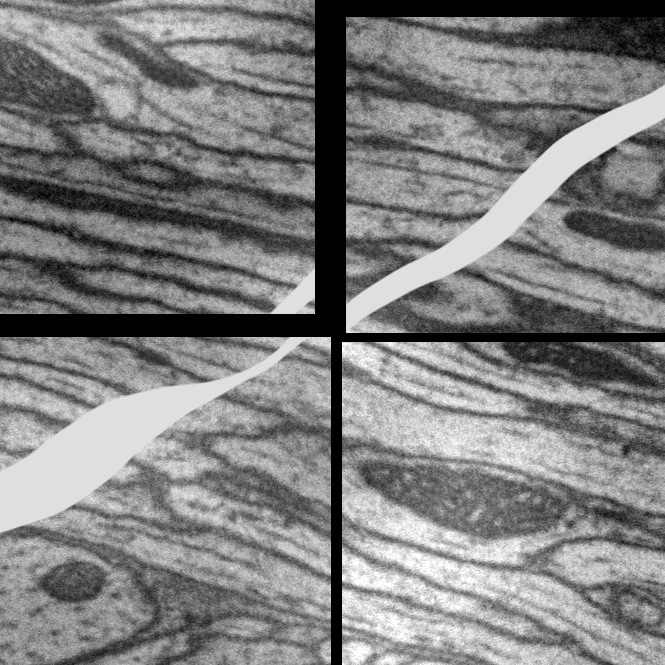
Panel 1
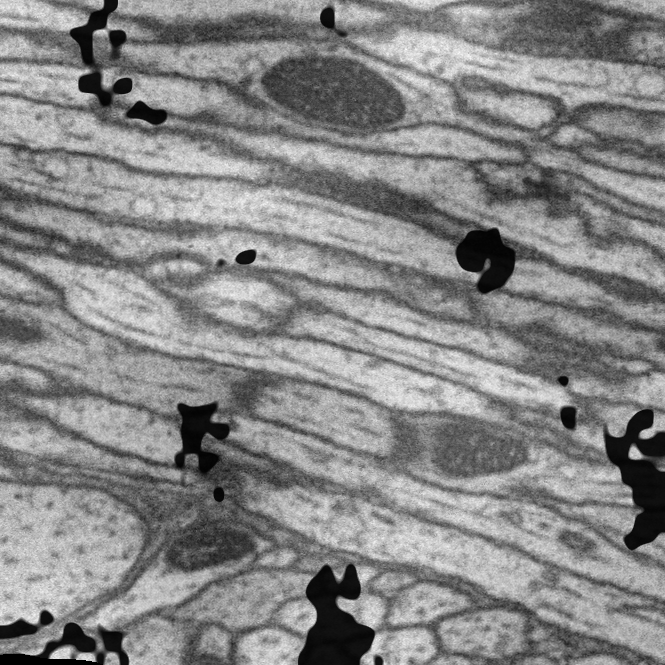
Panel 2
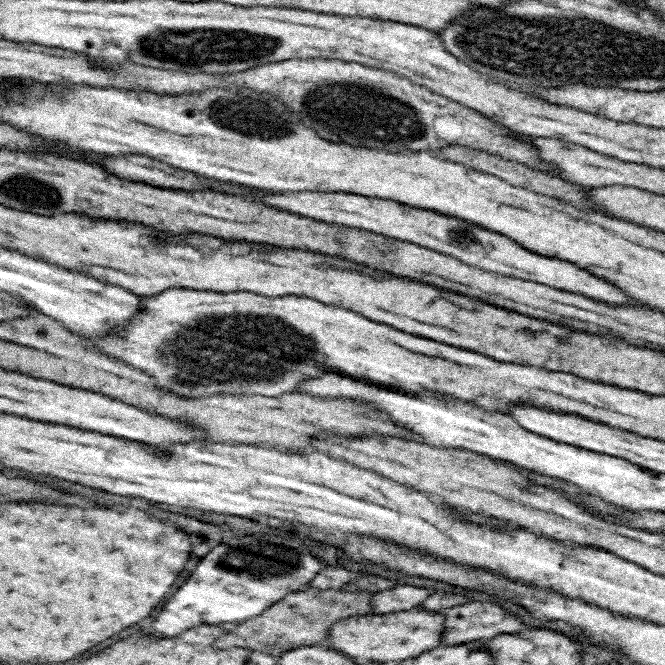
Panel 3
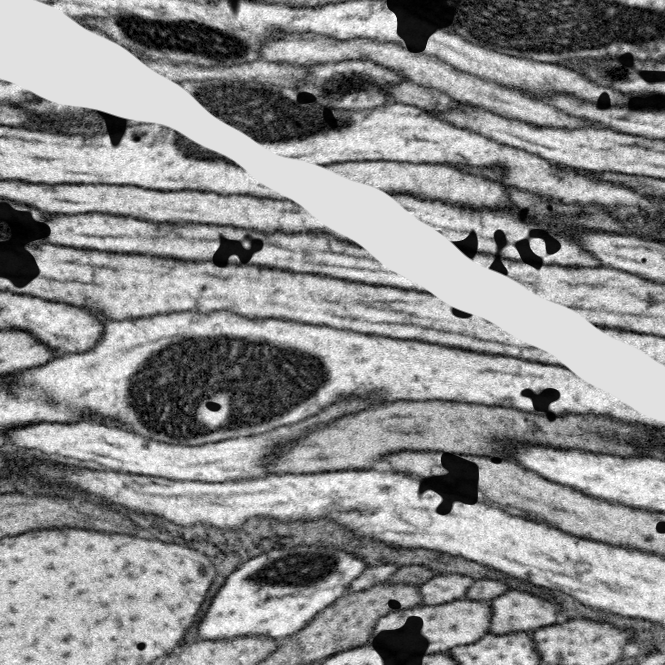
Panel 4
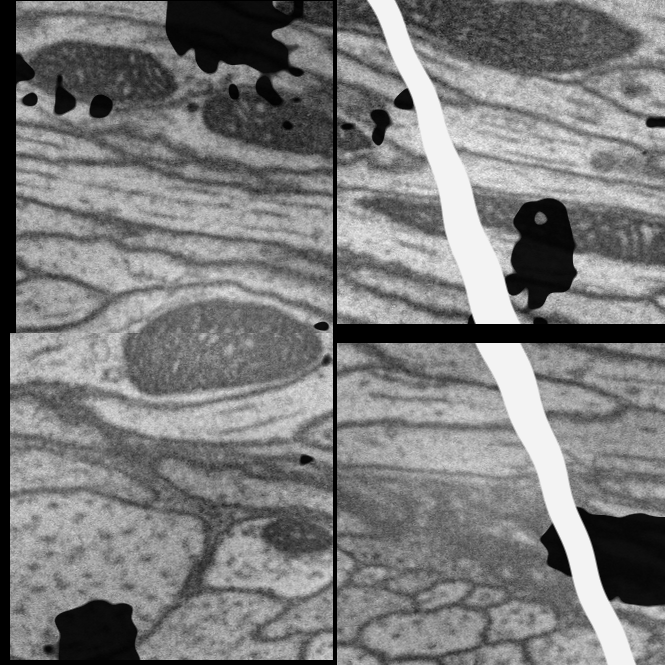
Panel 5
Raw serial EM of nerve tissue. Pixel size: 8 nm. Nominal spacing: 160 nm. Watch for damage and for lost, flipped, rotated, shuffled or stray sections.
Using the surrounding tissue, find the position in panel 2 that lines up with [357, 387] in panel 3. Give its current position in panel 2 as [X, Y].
[328, 360]

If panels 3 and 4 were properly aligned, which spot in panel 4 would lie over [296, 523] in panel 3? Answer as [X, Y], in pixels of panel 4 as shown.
[306, 545]

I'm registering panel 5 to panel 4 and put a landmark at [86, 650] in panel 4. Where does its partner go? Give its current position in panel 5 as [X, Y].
[44, 626]

